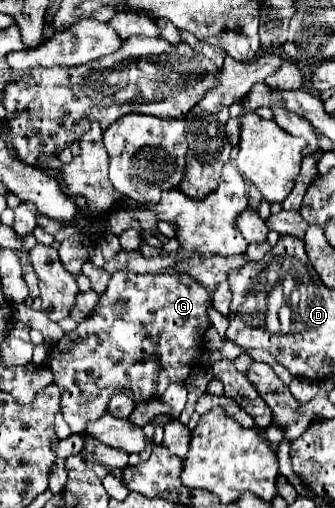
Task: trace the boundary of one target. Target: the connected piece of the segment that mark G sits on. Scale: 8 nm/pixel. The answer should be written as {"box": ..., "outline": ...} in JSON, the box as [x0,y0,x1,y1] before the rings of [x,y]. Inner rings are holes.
{"box":[47,270,211,436],"outline":[[[127,270],[115,272],[109,280],[107,292],[97,304],[97,310],[73,332],[67,332],[61,342],[53,346],[47,358],[53,370],[53,382],[61,390],[61,410],[71,432],[83,436],[87,422],[97,420],[107,412],[109,396],[119,392],[119,388],[131,388],[135,400],[149,400],[161,396],[169,384],[185,382],[191,368],[203,362],[205,356],[203,336],[211,326],[207,316],[209,304],[209,292],[189,274],[153,276],[133,274]]]}

